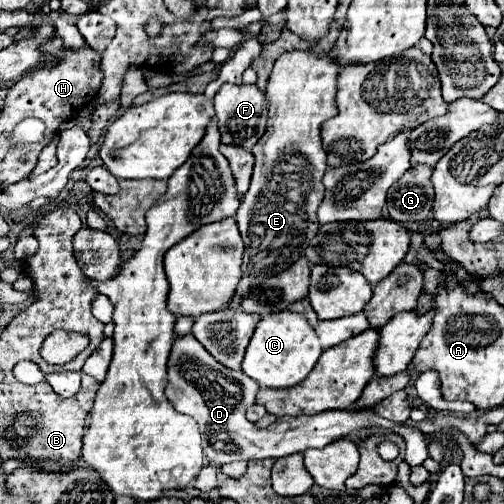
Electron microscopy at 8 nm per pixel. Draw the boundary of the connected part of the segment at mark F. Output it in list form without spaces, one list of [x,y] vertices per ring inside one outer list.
[[[224,85],[214,95],[214,107],[218,115],[218,129],[222,135],[222,143],[240,145],[250,151],[256,145],[256,141],[264,135],[268,119],[268,101],[266,93],[258,89],[258,85]]]

